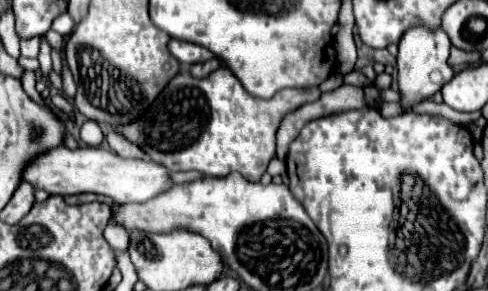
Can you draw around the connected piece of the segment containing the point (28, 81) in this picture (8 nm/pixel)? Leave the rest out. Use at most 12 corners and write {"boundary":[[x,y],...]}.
{"boundary":[[24,71],[22,81],[24,91],[32,99],[44,103],[40,93],[36,93],[36,77],[32,71]]}

